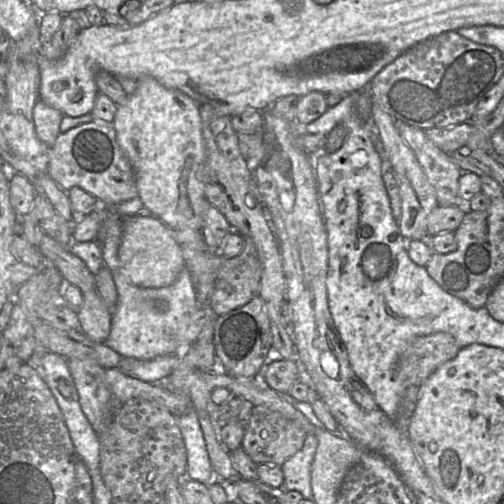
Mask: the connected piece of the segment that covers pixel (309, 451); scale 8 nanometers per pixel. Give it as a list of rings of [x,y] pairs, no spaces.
[[[315,434],[307,435],[303,446],[282,465],[284,491],[297,490],[307,500],[313,499],[311,468],[318,446]]]

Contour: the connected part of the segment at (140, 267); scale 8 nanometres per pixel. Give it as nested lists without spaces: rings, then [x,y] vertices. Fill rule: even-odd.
[[[144,213],[122,217],[119,262],[123,274],[132,284],[146,288],[167,287],[186,268],[183,250],[176,241],[175,233],[168,226],[151,214]]]

